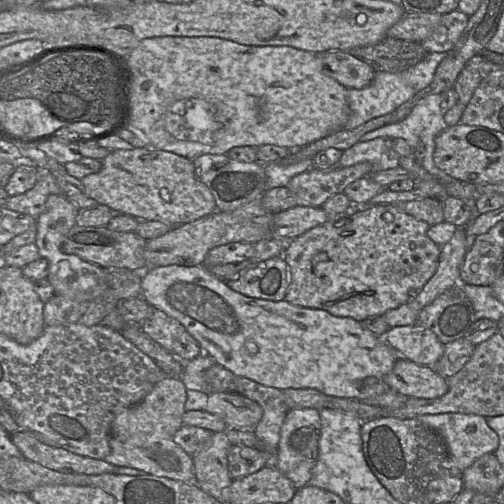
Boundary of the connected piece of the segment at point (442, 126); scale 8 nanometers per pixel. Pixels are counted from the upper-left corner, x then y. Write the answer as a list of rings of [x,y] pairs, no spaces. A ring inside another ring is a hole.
[[[430,94],[418,101],[413,107],[408,116],[401,122],[394,124],[387,124],[378,129],[372,130],[364,134],[360,141],[369,141],[376,138],[402,138],[409,146],[414,149],[419,146],[423,147],[423,161],[422,167],[430,174],[432,174],[441,184],[459,182],[459,180],[451,177],[443,170],[439,169],[433,160],[433,153],[435,150],[435,137],[444,131],[448,126],[444,120],[444,113],[440,108],[441,94]]]

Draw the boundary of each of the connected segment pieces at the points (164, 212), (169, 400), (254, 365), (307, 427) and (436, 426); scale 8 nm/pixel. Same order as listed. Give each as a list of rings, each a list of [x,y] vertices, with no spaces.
[[[148,148],[113,150],[102,161],[99,172],[81,179],[86,194],[100,205],[108,206],[115,214],[126,214],[140,221],[159,221],[177,227],[217,211],[211,191],[196,176],[193,161],[172,152]]]
[[[166,377],[139,404],[119,413],[111,426],[110,452],[105,460],[146,474],[196,483],[193,457],[174,441],[175,433],[183,425],[187,391],[180,378]]]
[[[169,265],[144,270],[141,278],[141,297],[144,298],[144,300],[154,309],[160,310],[180,322],[198,341],[203,353],[211,356],[214,359],[215,364],[225,367],[237,376],[245,377],[264,386],[280,390],[311,388],[316,389],[327,396],[357,400],[366,400],[390,390],[385,382],[385,377],[394,367],[399,355],[385,342],[384,338],[375,336],[373,333],[363,328],[361,323],[353,318],[333,316],[321,309],[294,306],[285,299],[276,302],[245,296],[232,290],[225,281],[222,281],[213,275],[205,265]]]
[[[315,408],[289,410],[280,431],[280,440],[276,450],[276,457],[269,465],[275,465],[294,484],[296,489],[309,484],[312,469],[318,457],[321,420],[320,412]]]
[[[456,412],[425,414],[416,417],[420,423],[435,431],[444,441],[460,471],[468,468],[479,457],[494,453],[499,446],[497,433],[484,416]]]

